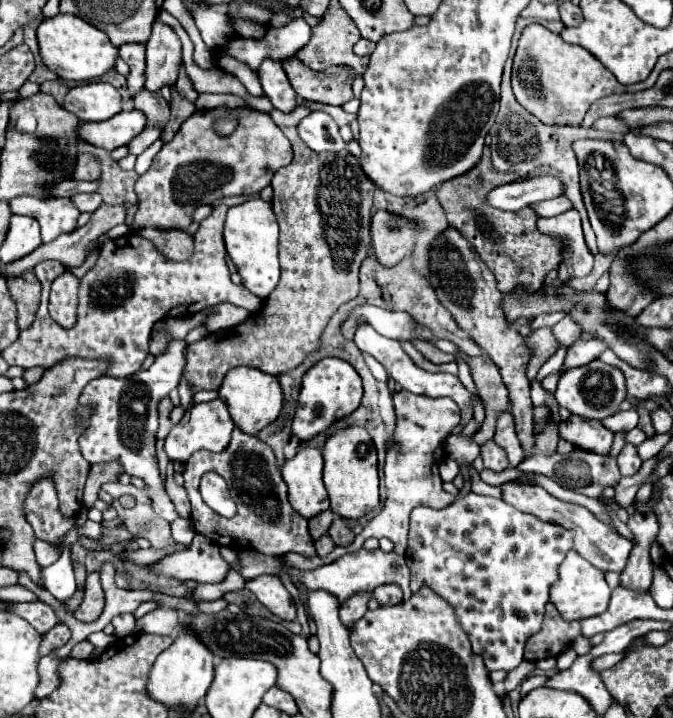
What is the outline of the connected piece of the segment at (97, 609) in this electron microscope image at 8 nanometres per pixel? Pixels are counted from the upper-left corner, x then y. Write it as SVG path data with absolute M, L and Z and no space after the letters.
M89 573L85 581L85 597L79 609L75 611L75 617L79 621L95 621L101 615L103 605L105 605L105 597L99 583L99 573Z

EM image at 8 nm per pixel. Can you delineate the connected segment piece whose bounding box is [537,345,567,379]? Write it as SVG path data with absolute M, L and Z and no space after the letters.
M561 345L561 347L557 349L557 353L555 353L551 359L547 359L547 361L545 361L545 365L539 369L539 373L537 373L537 379L543 379L545 375L559 371L559 369L563 367L563 359L565 359L565 353L567 353L567 347L565 347L565 345Z

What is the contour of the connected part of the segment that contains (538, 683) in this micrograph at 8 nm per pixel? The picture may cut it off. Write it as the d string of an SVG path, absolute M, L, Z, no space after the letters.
M531 675L521 683L521 695L527 695L527 691L537 689L537 687L545 687L549 681L547 675Z

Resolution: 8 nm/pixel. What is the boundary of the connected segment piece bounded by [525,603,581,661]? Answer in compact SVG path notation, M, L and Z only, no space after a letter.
M549 603L541 631L531 635L525 643L525 659L535 661L545 657L557 657L565 649L569 649L579 635L581 635L581 623L579 621L567 623L559 615L559 611Z

